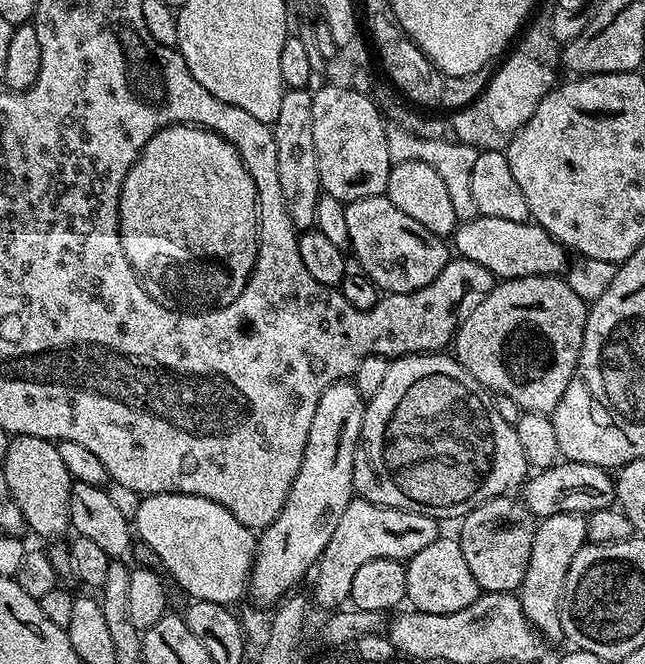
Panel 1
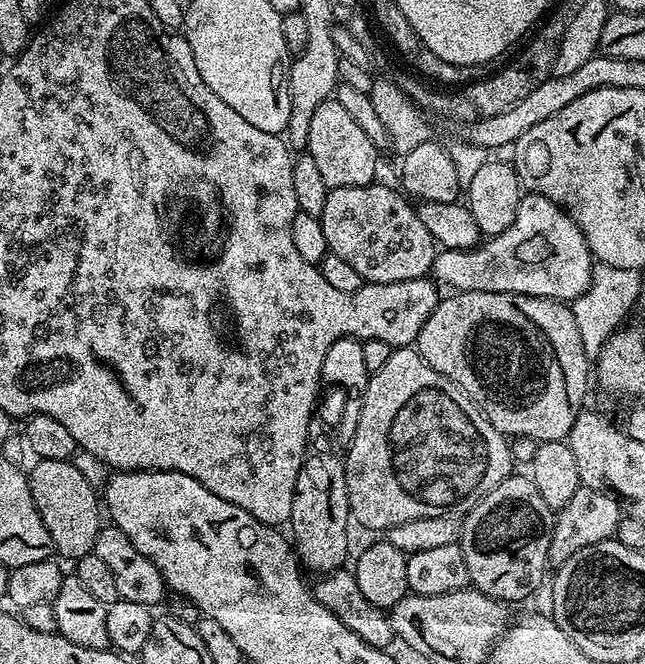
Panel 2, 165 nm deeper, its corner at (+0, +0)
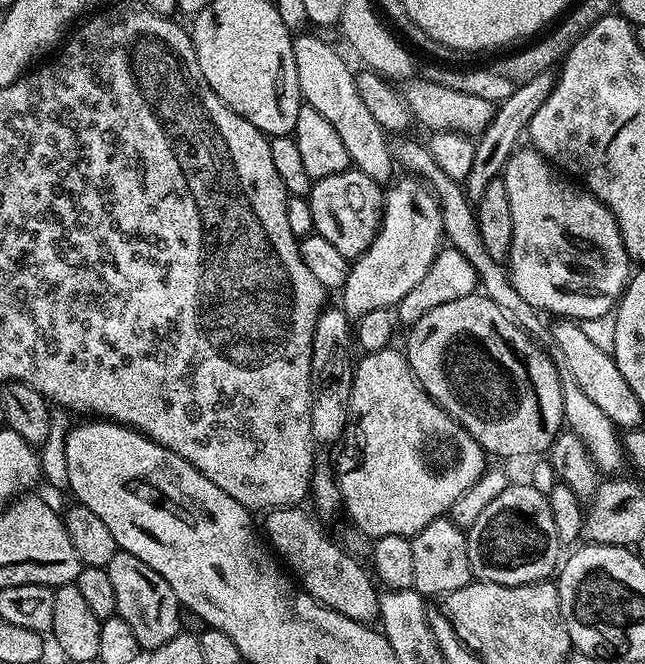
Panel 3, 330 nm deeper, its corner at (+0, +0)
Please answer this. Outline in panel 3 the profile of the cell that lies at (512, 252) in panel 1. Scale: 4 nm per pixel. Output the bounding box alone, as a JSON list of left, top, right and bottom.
[292,34,394,186]

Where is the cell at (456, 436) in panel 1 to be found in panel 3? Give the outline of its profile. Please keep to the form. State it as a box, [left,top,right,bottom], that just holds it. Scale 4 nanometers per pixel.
[338,346,486,538]

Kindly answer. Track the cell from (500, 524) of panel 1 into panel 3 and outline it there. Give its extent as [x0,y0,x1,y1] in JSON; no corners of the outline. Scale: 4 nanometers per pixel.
[466,483,562,586]

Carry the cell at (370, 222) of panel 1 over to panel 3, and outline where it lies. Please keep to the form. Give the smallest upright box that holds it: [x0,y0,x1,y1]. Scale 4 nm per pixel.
[306,170,385,261]

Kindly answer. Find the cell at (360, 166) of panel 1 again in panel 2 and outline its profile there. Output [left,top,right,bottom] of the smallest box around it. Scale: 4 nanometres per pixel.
[306,98,378,188]

